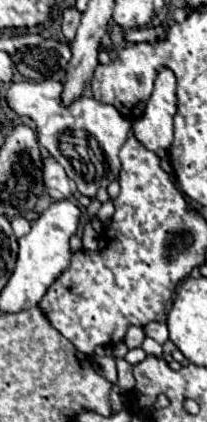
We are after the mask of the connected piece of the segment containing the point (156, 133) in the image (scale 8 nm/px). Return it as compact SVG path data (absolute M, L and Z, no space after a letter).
M168 67L158 71L154 91L146 103L146 111L140 119L132 121L134 137L158 157L166 157L172 143L172 119L176 115L176 77Z

